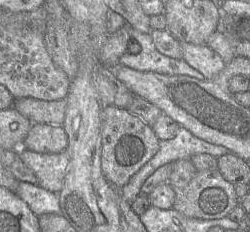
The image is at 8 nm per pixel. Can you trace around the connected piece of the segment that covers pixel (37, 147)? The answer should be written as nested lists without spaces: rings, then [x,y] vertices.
[[[33,123],[22,148],[38,153],[60,153],[67,149],[68,137],[60,125]]]

